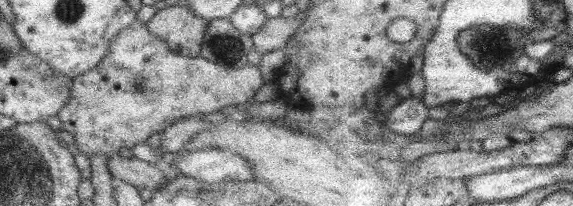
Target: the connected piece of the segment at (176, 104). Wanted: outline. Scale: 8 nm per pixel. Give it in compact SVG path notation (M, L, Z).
M134 20L130 26L120 30L116 38L110 42L108 46L108 54L102 58L100 63L96 64L96 67L93 67L90 71L86 71L83 74L76 76L71 80L71 101L58 111L58 117L61 120L64 130L69 131L75 137L75 145L82 153L87 154L88 156L92 154L106 154L110 155L114 151L119 151L120 147L128 147L133 149L135 145L147 142L146 139L150 135L156 132L162 132L166 127L170 127L176 121L179 121L183 118L196 117L202 114L208 114L212 111L218 111L226 106L238 106L239 104L247 104L253 100L253 96L256 94L256 91L264 85L265 81L262 77L261 69L251 63L248 63L244 67L230 68L228 66L220 65L214 63L212 60L206 59L205 57L188 57L180 55L178 52L170 49L167 42L160 40L158 36L154 36L150 30L148 30L147 23L142 22L141 20Z

